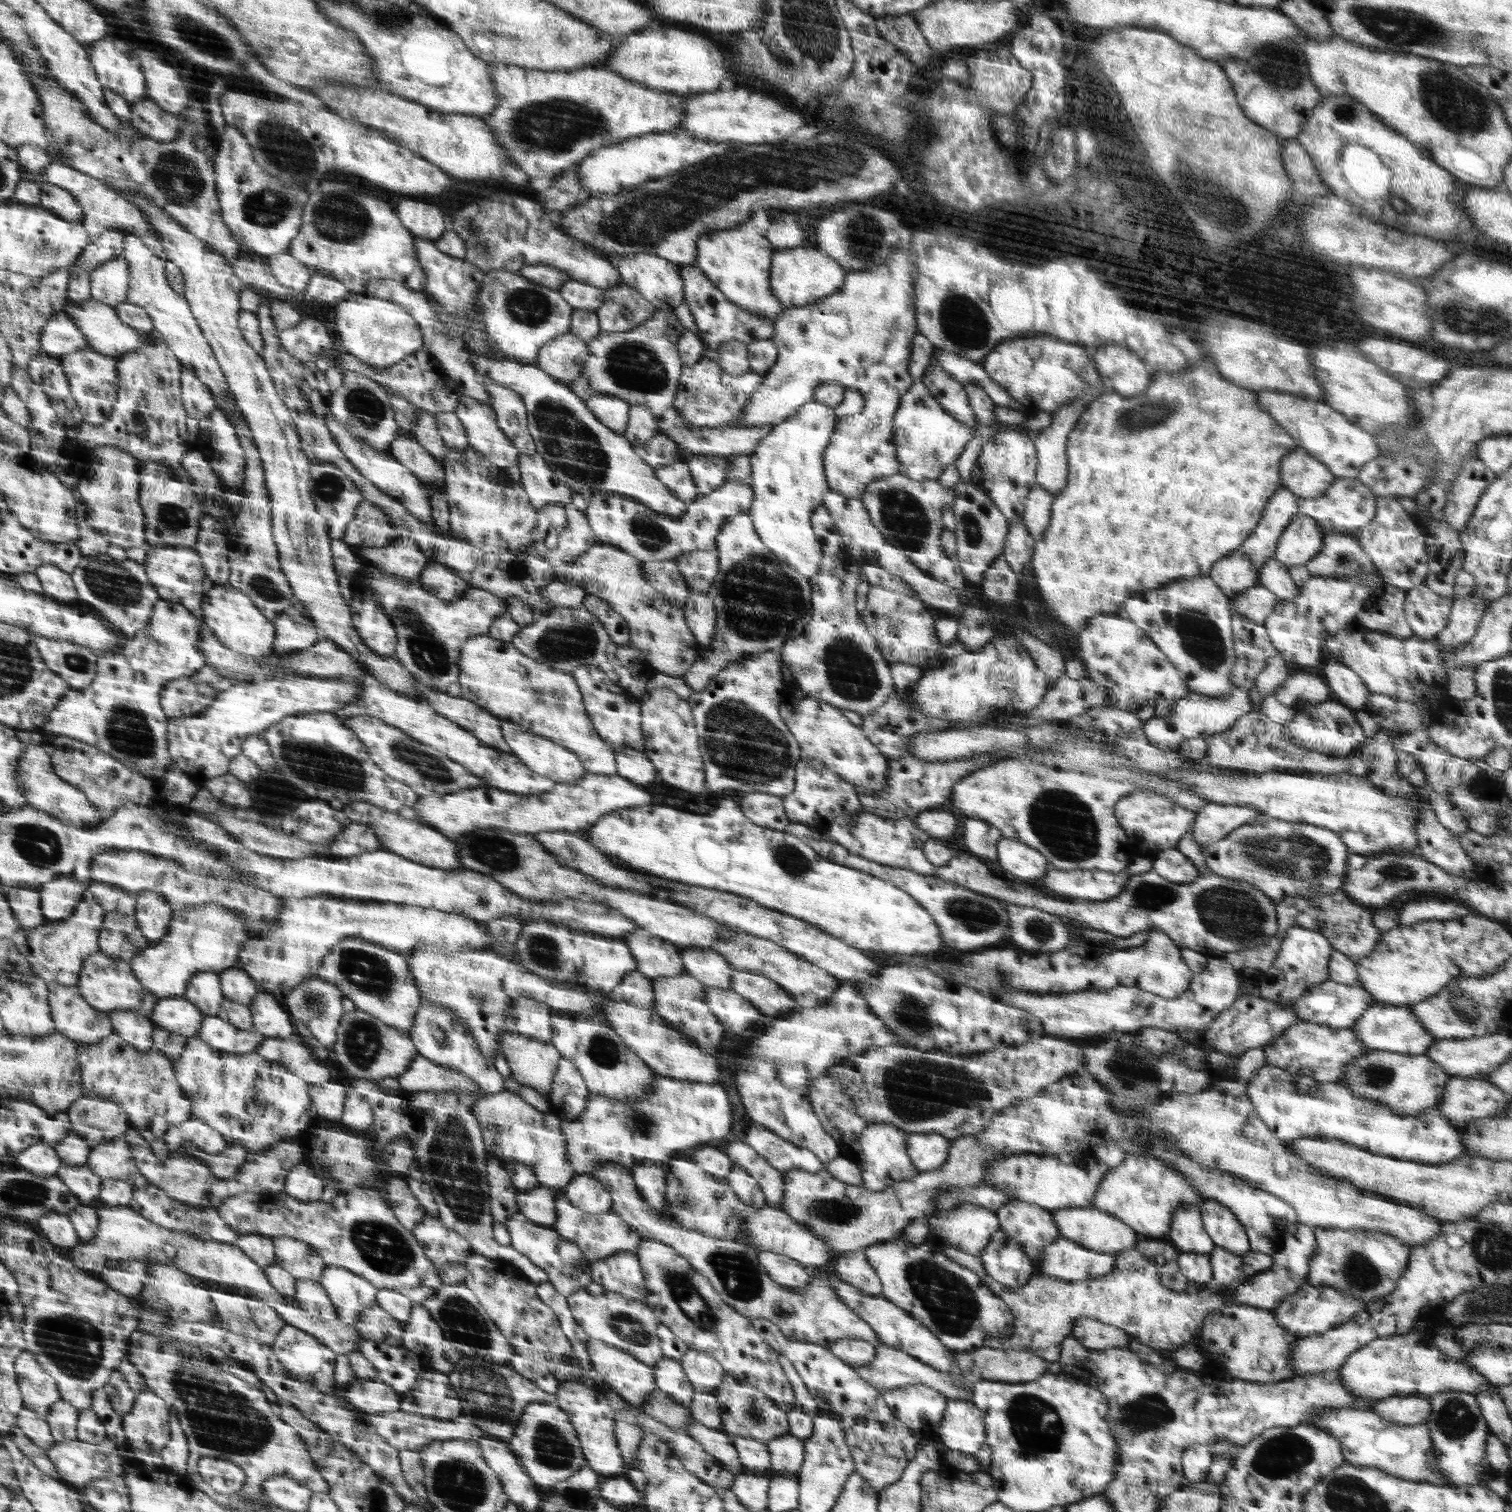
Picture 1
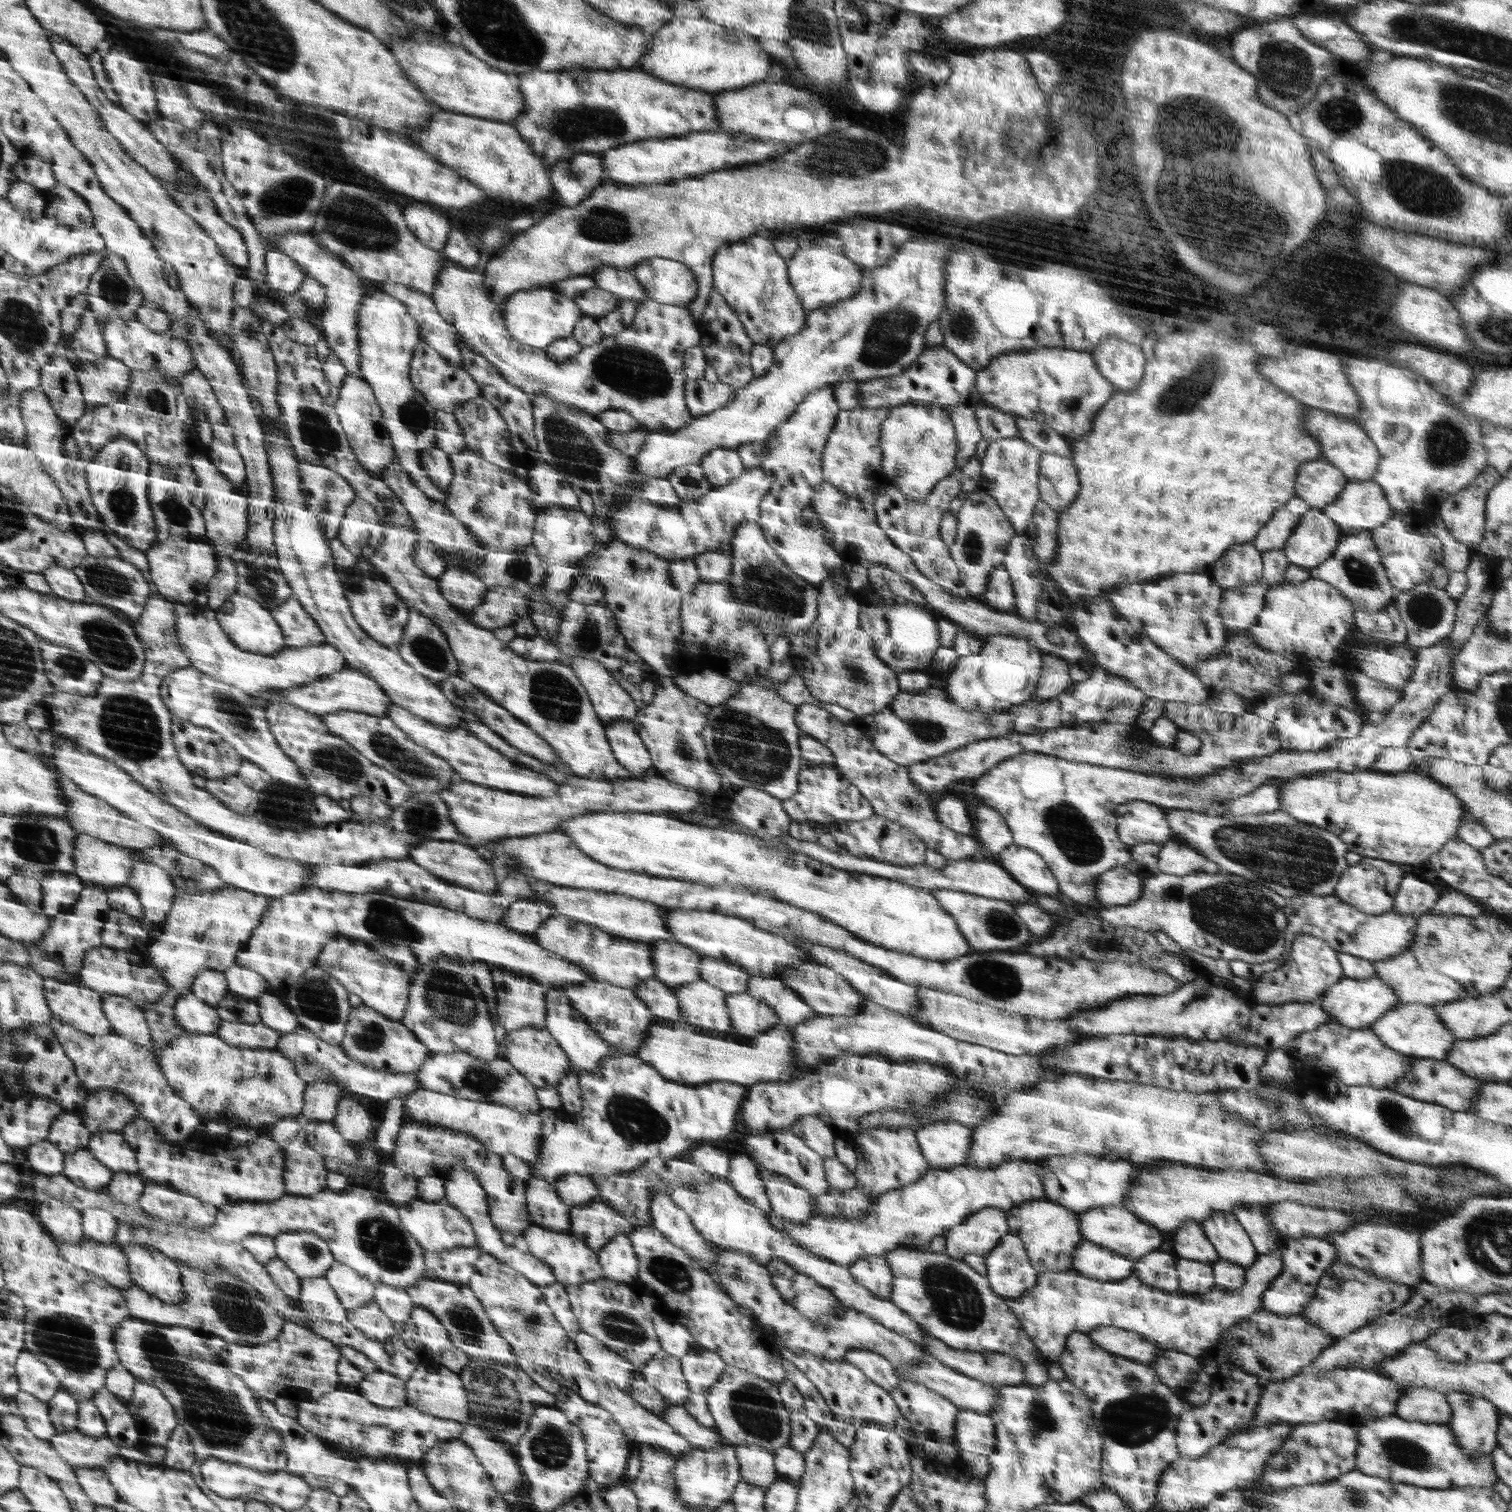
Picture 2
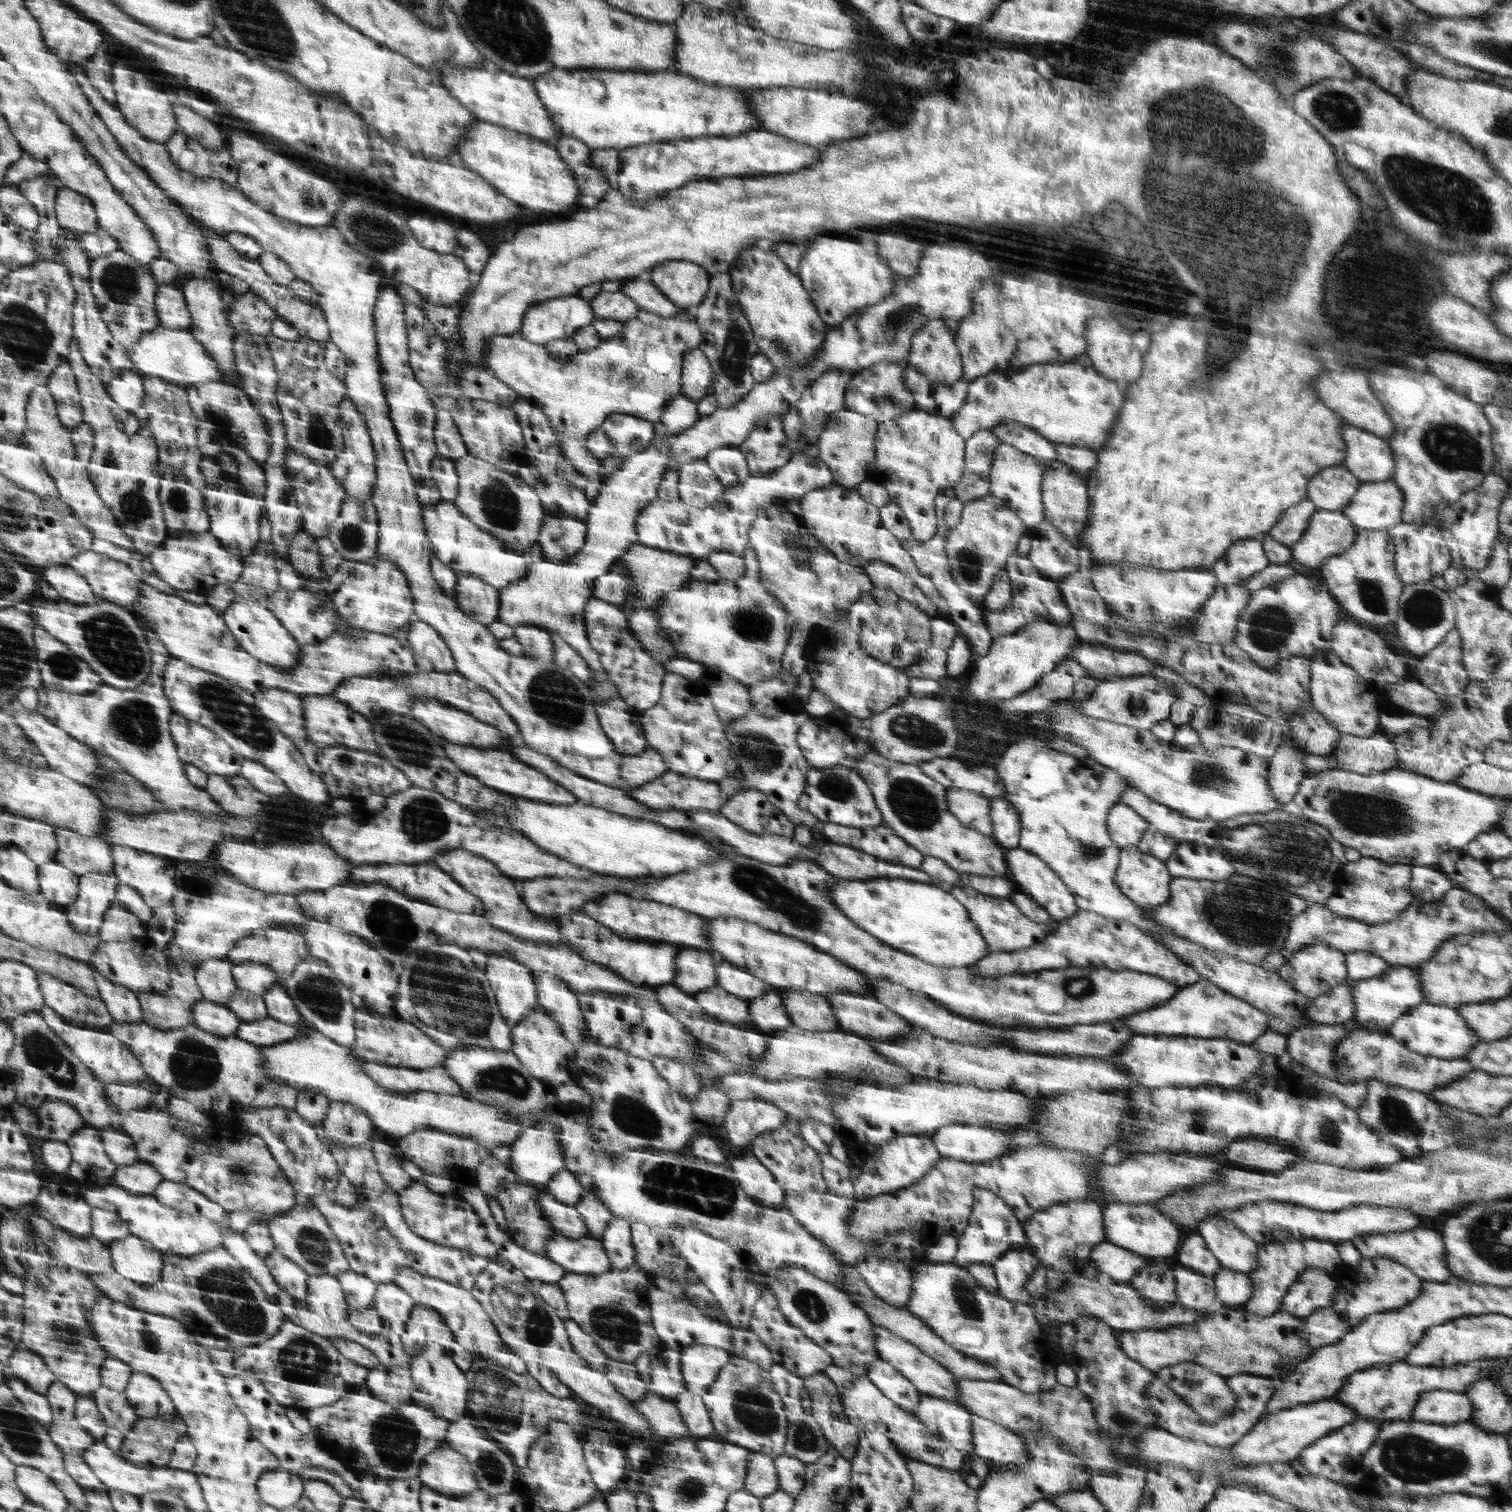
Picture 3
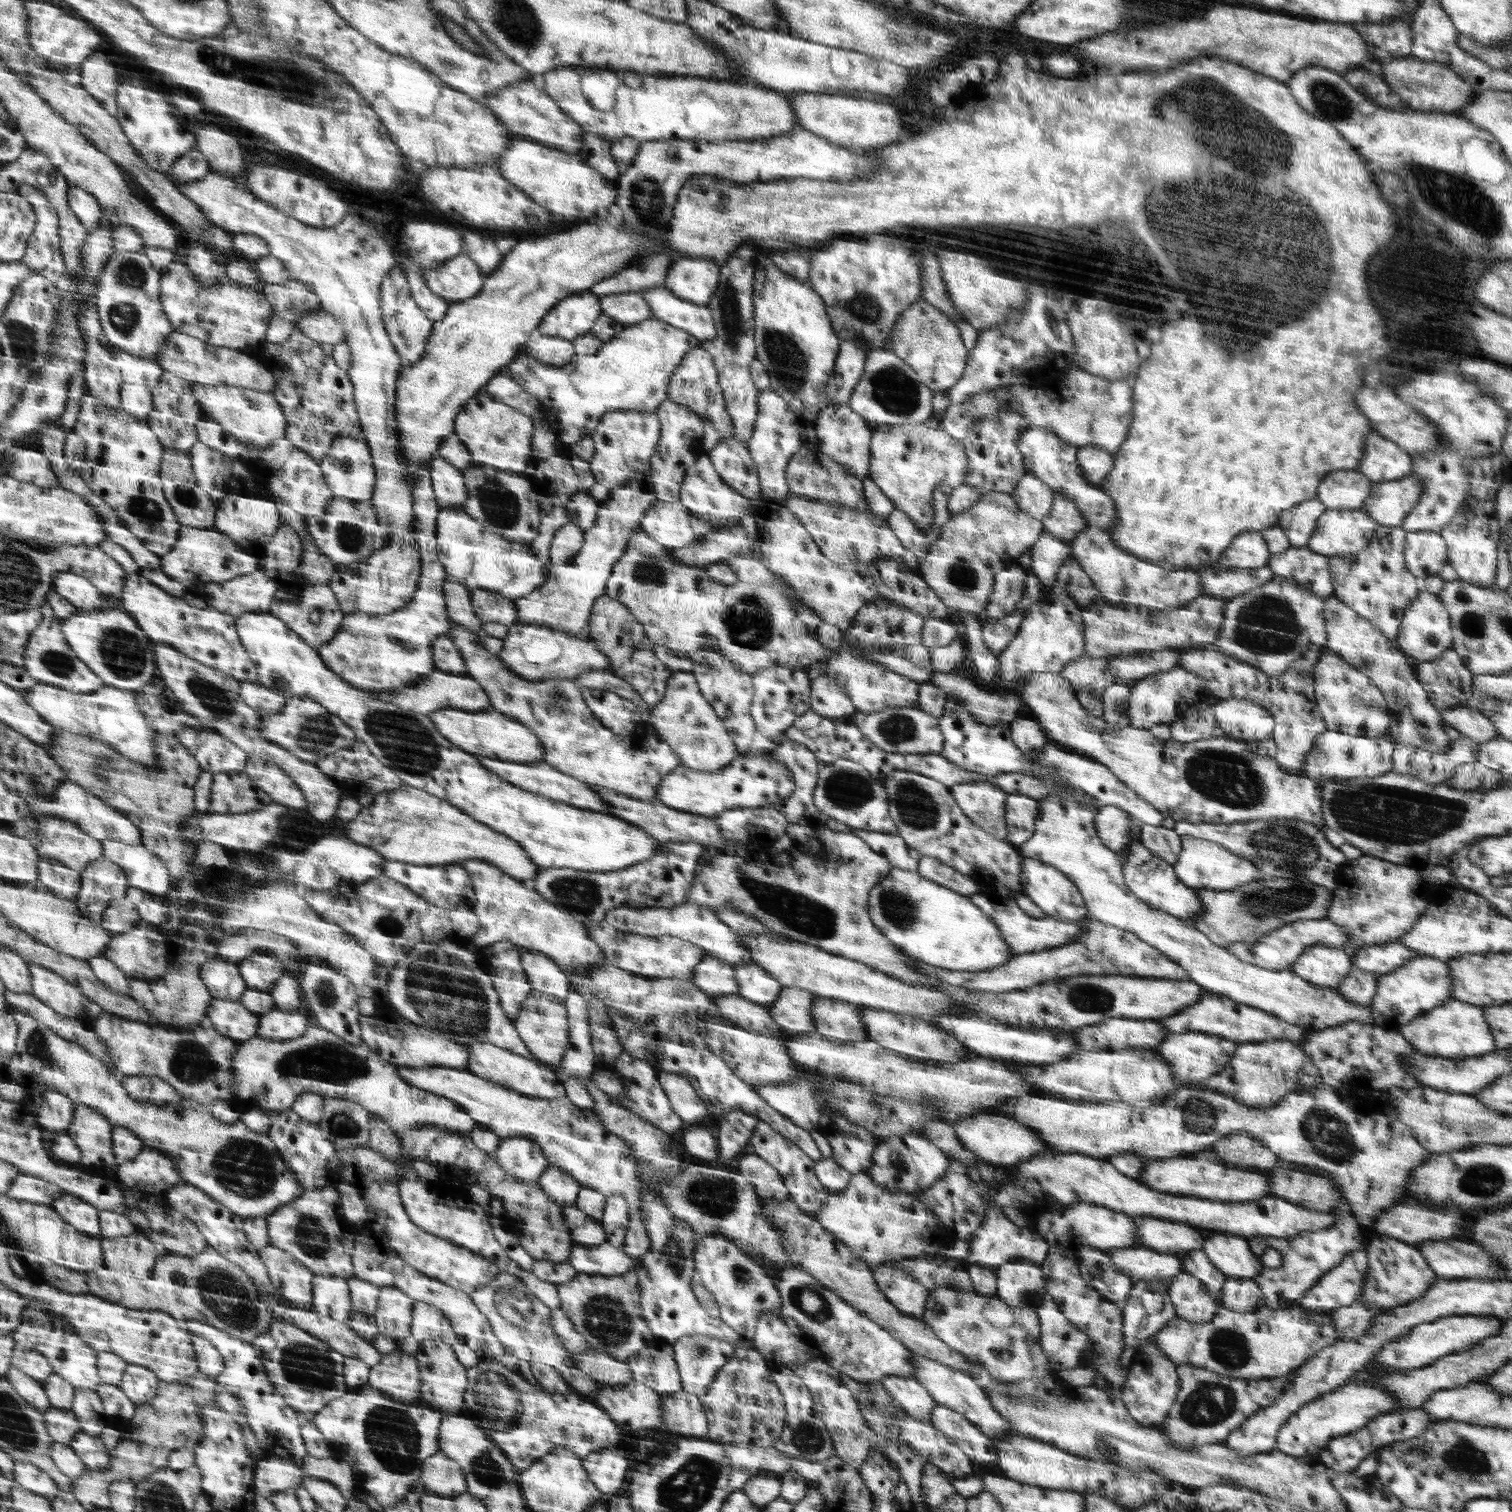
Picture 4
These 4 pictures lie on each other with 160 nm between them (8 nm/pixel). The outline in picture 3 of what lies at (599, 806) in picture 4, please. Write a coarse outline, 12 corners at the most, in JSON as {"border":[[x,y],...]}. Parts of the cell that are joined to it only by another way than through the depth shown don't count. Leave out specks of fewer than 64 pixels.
{"border":[[441,747],[486,786],[550,803],[577,795],[508,752]]}

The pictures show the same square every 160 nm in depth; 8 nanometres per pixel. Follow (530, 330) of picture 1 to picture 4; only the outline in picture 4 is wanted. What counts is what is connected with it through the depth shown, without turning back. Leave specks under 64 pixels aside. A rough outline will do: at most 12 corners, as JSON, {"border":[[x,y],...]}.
{"border":[[590,292],[565,298],[537,327],[542,336],[574,341],[602,314]]}

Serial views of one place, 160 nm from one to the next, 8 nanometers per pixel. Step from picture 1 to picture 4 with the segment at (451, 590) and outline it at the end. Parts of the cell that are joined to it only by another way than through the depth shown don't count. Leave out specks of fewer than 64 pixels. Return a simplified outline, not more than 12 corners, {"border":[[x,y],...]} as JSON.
{"border":[[472,590],[476,616],[484,624],[510,628],[517,604],[488,590]]}

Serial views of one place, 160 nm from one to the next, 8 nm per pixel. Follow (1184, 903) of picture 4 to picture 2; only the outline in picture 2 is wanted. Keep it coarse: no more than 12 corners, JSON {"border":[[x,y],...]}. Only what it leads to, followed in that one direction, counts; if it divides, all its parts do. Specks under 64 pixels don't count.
{"border":[[1130,860],[1097,878],[1106,907],[1133,903],[1154,873]]}

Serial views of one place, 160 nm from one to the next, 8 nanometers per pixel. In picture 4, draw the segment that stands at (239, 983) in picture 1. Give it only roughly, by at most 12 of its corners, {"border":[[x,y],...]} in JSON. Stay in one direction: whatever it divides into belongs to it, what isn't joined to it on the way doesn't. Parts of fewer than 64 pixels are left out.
{"border":[[268,954],[238,964],[246,986],[271,991],[286,972]]}

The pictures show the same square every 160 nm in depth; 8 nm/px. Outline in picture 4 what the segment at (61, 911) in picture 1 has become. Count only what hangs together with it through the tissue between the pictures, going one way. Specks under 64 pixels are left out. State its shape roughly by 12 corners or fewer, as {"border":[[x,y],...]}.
{"border":[[43,858],[39,881],[54,894],[76,901],[83,873]]}

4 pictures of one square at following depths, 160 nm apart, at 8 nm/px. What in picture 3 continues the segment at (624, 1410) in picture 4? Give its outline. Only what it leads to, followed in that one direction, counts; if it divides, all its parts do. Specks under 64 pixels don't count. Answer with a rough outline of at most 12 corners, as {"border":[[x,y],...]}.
{"border":[[647,1391],[634,1406],[652,1433],[668,1440],[692,1436],[671,1400]]}

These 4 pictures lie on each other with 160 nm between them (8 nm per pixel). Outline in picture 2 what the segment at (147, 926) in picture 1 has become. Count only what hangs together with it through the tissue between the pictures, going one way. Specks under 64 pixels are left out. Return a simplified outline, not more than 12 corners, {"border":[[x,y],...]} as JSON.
{"border":[[137,862],[128,886],[148,920],[167,922],[180,893],[168,870]]}

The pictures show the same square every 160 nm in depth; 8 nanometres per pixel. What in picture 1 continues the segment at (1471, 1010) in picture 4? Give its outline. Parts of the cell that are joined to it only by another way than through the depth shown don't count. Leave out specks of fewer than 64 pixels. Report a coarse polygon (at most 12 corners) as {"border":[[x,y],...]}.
{"border":[[1377,1004],[1350,1030],[1371,1051],[1426,1055],[1411,1008]]}

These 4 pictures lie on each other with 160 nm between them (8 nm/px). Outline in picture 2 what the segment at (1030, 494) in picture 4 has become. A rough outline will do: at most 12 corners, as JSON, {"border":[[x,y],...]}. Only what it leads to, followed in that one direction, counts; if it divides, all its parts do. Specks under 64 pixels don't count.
{"border":[[989,441],[980,490],[1025,535],[1041,500],[1042,452]]}

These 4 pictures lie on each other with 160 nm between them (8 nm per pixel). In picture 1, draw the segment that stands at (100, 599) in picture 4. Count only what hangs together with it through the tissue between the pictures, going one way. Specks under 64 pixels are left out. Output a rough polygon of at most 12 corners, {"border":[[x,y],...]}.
{"border":[[54,564],[35,572],[45,595],[79,600],[73,573]]}

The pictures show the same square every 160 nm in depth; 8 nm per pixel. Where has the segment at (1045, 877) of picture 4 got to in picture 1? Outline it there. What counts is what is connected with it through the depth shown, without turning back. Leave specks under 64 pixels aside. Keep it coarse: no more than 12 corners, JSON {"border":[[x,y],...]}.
{"border":[[1005,836],[997,861],[1027,882],[1050,866],[1041,851]]}

